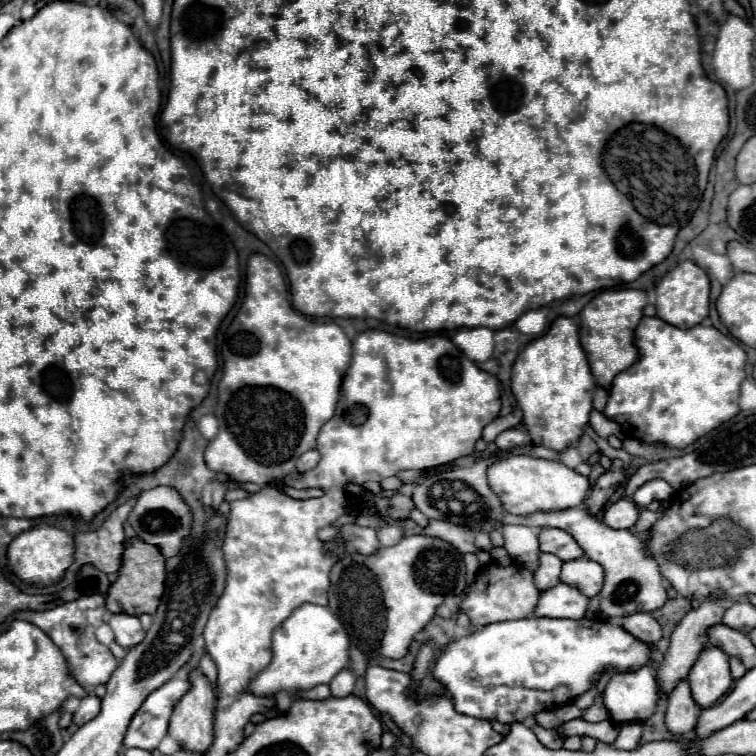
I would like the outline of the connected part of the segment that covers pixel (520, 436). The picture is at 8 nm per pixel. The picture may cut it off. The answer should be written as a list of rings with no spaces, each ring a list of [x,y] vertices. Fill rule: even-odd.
[[[506,430],[506,432],[502,432],[496,440],[496,446],[498,446],[498,450],[502,450],[502,452],[508,452],[508,450],[512,450],[512,448],[518,448],[518,446],[524,446],[526,442],[528,442],[528,434],[524,432],[524,430]]]

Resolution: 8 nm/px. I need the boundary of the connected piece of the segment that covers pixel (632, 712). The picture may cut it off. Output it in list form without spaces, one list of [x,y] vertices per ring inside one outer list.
[[[650,666],[638,672],[614,674],[604,690],[604,704],[616,724],[646,722],[658,702],[656,676]]]

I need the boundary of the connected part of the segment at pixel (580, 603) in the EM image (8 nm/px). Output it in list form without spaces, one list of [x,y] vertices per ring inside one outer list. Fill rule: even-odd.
[[[558,584],[540,596],[532,616],[582,620],[586,616],[586,606],[588,598],[580,590],[566,584]]]

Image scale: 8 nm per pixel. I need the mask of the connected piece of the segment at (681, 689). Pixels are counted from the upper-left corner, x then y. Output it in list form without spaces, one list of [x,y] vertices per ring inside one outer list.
[[[682,680],[674,692],[668,696],[668,710],[666,710],[666,728],[674,736],[682,736],[690,730],[694,730],[698,720],[700,708],[694,704],[690,686],[686,680]]]

